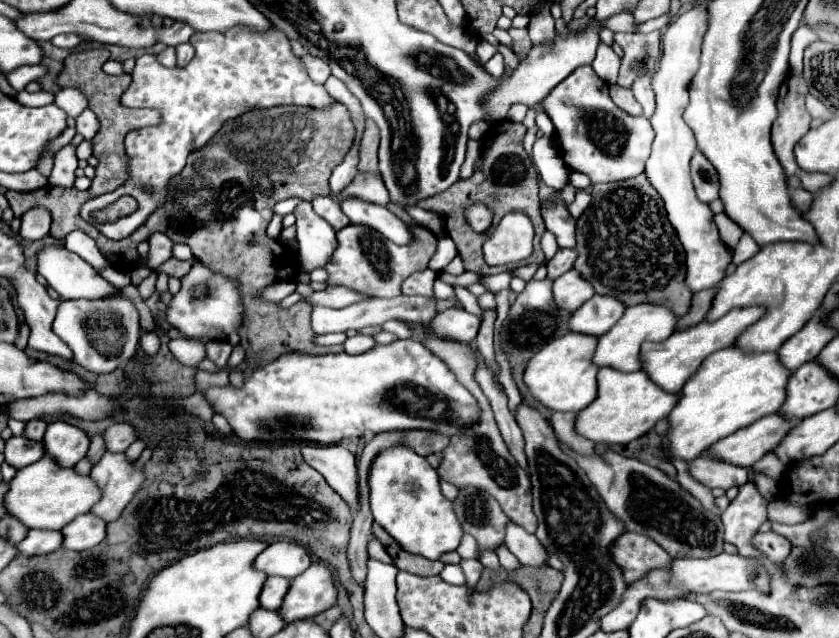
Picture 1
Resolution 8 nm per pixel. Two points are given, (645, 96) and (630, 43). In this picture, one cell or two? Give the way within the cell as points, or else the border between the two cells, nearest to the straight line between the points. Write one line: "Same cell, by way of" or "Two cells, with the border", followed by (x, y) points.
Two cells, with the border (631, 89), (631, 87), (635, 84), (635, 81), (637, 79), (640, 79), (642, 76), (654, 72)

